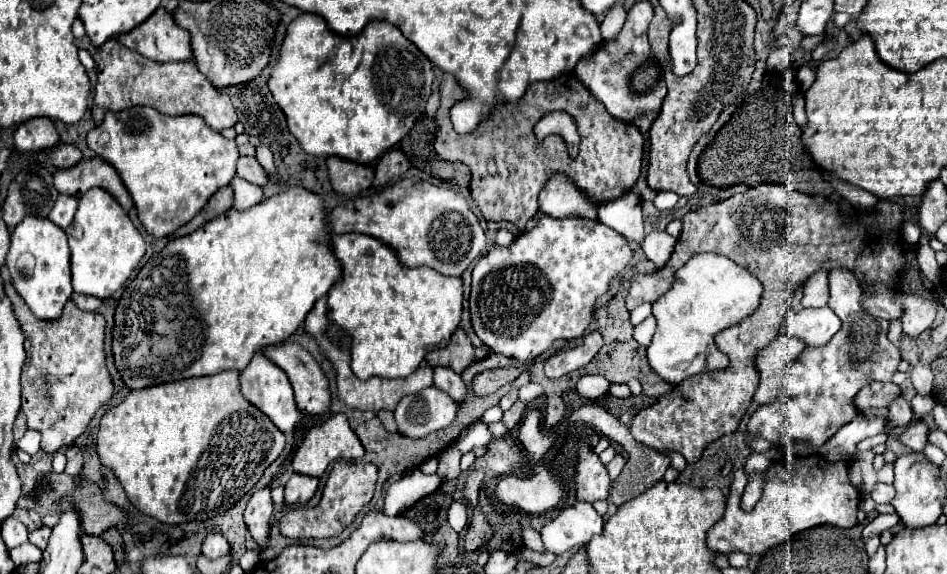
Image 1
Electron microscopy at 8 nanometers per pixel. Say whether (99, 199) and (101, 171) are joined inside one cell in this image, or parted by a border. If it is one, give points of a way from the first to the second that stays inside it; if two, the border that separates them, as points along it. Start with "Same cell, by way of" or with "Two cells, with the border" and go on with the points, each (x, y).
Two cells, with the border (78, 199), (81, 199), (85, 192), (88, 192), (91, 188), (102, 188), (109, 192), (124, 208), (124, 211), (127, 212)

